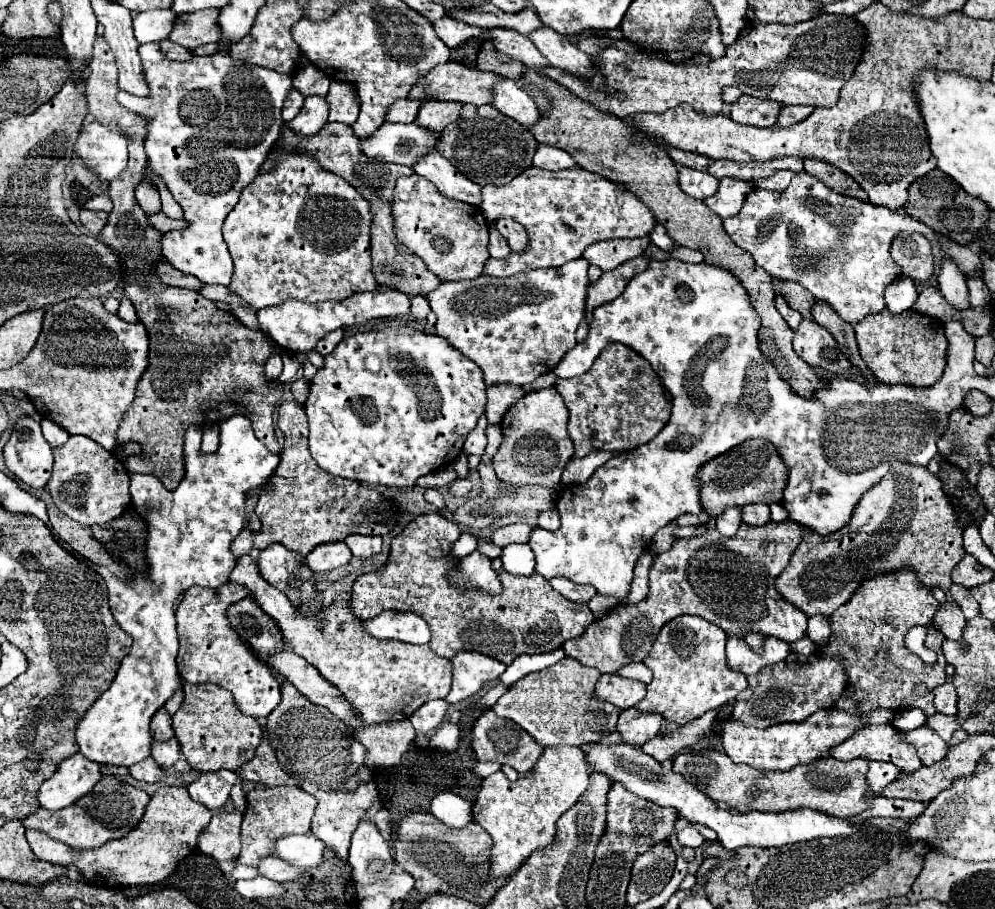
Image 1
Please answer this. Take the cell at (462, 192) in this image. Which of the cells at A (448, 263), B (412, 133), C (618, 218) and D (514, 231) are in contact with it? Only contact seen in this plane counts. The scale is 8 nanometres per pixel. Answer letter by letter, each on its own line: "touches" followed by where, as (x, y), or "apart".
A: touches (442, 193)
B: touches (423, 156)
C: touches (481, 196)
D: apart

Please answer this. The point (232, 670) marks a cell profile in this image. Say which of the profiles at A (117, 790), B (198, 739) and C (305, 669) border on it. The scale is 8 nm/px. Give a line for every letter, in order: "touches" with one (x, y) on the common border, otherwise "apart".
A: apart
B: touches (226, 690)
C: touches (270, 667)

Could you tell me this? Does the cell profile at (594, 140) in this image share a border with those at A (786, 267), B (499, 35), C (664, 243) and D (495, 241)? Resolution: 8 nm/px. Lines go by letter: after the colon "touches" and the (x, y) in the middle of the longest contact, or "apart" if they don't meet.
A: touches (745, 250)
B: touches (533, 70)
C: touches (667, 232)
D: apart

